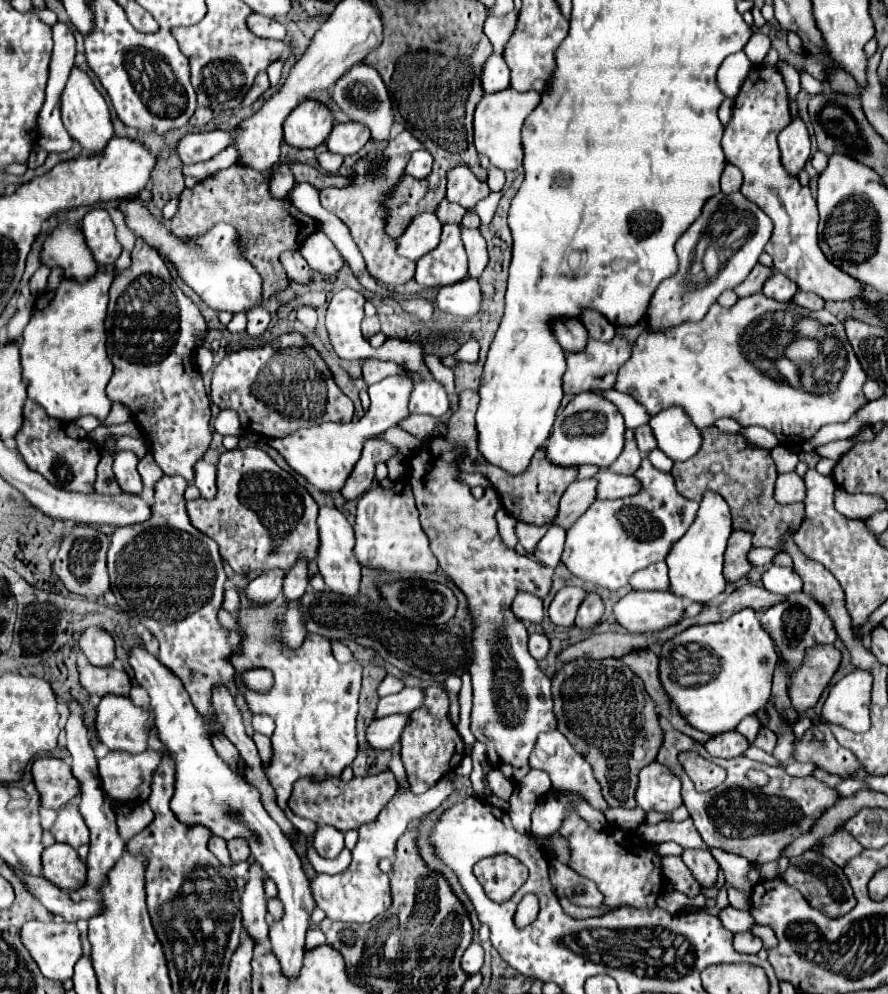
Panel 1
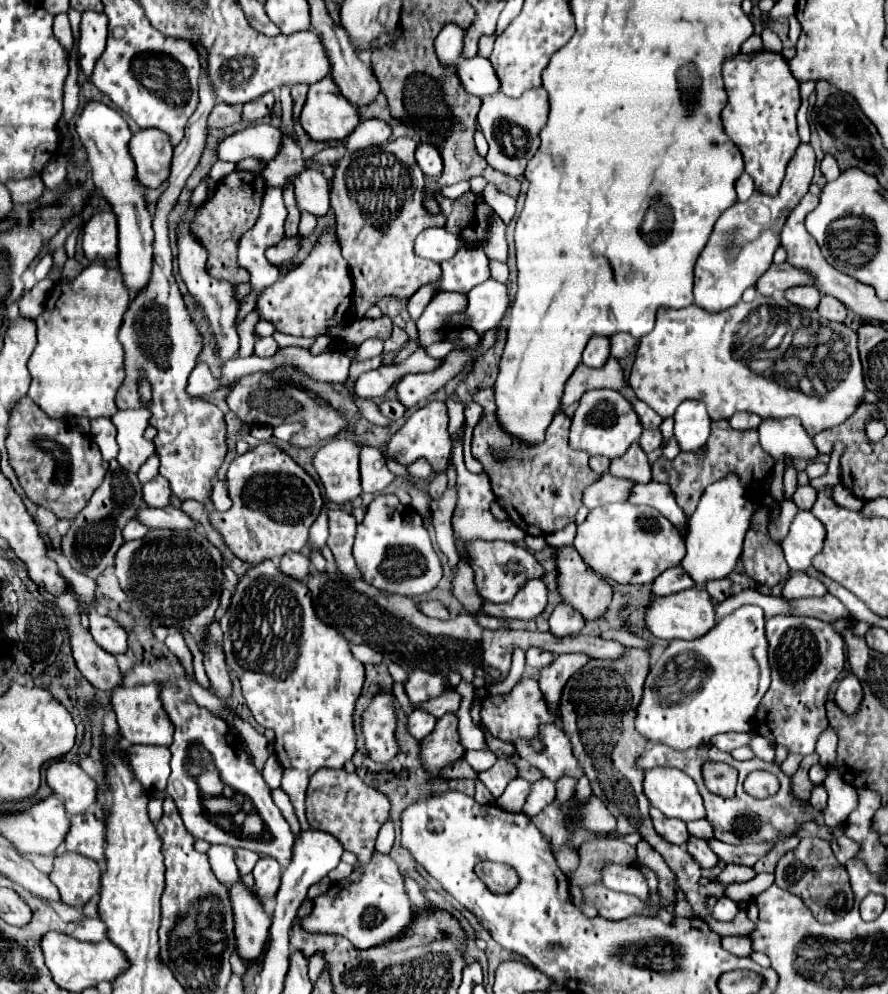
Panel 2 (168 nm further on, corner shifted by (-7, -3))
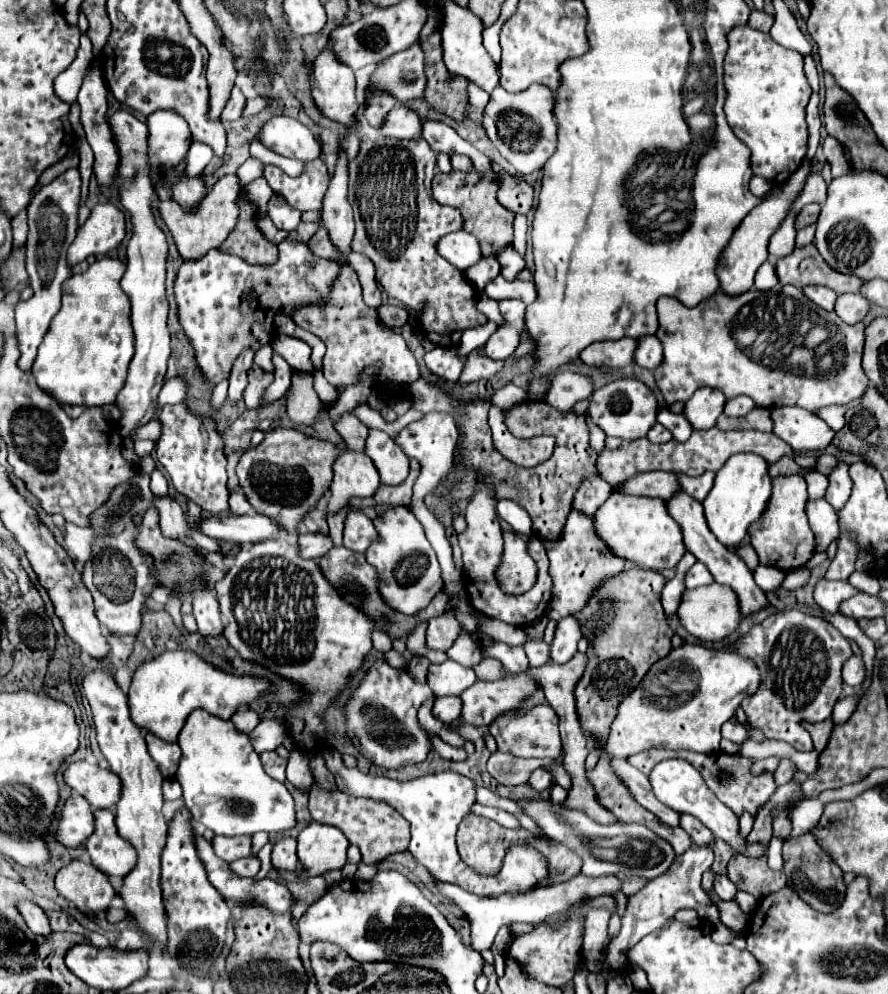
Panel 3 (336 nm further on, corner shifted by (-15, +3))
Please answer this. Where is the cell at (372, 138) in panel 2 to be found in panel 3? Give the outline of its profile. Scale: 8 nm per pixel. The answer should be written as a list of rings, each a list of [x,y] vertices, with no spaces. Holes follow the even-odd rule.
[[[394,106],[388,112],[388,118],[384,118],[384,126],[378,128],[382,136],[398,138],[398,140],[410,140],[420,134],[420,118],[416,112],[408,110],[406,106]]]

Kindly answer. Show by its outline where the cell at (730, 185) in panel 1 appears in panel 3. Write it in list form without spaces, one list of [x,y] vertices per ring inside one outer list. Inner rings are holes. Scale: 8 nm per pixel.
[[[754,176],[754,178],[750,180],[750,192],[752,192],[754,196],[758,196],[758,198],[762,198],[770,188],[772,188],[772,184],[770,184],[768,180],[760,178],[760,176]]]

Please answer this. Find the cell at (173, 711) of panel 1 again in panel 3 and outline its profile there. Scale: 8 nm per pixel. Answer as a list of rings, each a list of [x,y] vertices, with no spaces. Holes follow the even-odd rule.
[[[194,710],[178,736],[178,744],[182,748],[182,758],[176,772],[176,780],[184,790],[182,798],[192,814],[192,820],[200,822],[204,828],[220,836],[250,836],[256,832],[282,834],[296,826],[296,810],[292,808],[288,788],[264,772],[260,756],[256,754],[250,738],[244,736],[232,720],[216,718],[206,710]]]

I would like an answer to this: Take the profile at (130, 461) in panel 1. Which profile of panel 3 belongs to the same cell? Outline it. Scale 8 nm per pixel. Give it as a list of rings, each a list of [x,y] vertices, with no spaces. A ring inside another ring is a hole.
[[[120,110],[108,118],[108,124],[112,126],[114,142],[120,154],[122,162],[122,206],[130,212],[132,222],[132,238],[128,242],[126,252],[126,272],[122,276],[122,288],[130,296],[132,302],[132,328],[136,336],[136,354],[130,362],[130,372],[126,386],[120,390],[116,406],[122,410],[120,418],[120,434],[122,436],[134,436],[134,446],[140,458],[150,456],[156,448],[156,442],[152,440],[140,440],[136,438],[136,430],[150,420],[156,420],[160,416],[158,408],[158,392],[164,384],[166,376],[166,362],[172,354],[170,348],[170,332],[166,328],[168,322],[168,298],[166,298],[166,258],[168,258],[168,242],[162,228],[156,224],[154,212],[152,212],[152,196],[154,196],[154,184],[150,178],[148,168],[148,152],[146,152],[146,138],[148,128],[144,122],[140,122],[134,114]]]

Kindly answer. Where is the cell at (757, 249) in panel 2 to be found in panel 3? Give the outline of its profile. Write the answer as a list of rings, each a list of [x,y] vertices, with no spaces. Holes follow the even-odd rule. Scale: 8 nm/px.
[[[806,158],[802,162],[800,170],[796,170],[796,174],[792,174],[782,188],[770,190],[762,198],[762,202],[734,230],[728,246],[720,254],[718,266],[716,266],[716,276],[718,276],[718,282],[720,282],[720,290],[724,294],[736,296],[736,294],[740,294],[740,292],[744,294],[744,292],[748,292],[752,288],[756,270],[768,260],[768,242],[770,242],[772,234],[778,230],[780,222],[784,222],[784,214],[788,214],[788,210],[792,208],[792,198],[796,198],[796,194],[804,188],[804,182],[806,182],[810,170],[812,170],[812,160]]]

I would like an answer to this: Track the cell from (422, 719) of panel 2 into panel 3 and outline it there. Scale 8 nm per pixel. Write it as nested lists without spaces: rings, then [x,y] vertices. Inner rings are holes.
[[[444,696],[444,698],[436,698],[434,708],[432,708],[432,716],[438,718],[444,724],[454,722],[456,718],[460,718],[460,698],[454,696]]]

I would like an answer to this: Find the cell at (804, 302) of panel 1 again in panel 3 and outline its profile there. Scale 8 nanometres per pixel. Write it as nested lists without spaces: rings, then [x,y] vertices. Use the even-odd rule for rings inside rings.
[[[840,294],[834,306],[834,312],[846,322],[856,324],[868,314],[870,302],[862,294]]]

